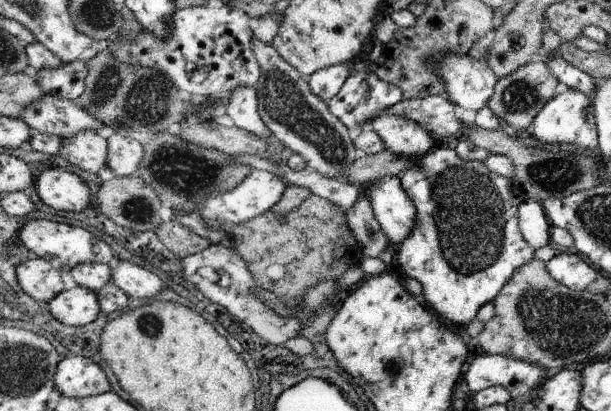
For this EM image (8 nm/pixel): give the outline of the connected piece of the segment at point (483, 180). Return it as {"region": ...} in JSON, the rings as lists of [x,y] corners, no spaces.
{"region":[[[445,144],[435,147],[425,157],[415,160],[412,168],[406,170],[399,177],[406,194],[416,204],[417,226],[405,241],[402,241],[402,244],[397,249],[394,249],[398,253],[396,264],[400,266],[407,277],[415,278],[422,284],[423,291],[421,297],[426,298],[426,304],[432,310],[438,311],[438,316],[440,316],[444,323],[455,327],[467,327],[476,318],[476,314],[478,314],[478,310],[482,306],[488,304],[488,302],[493,302],[497,294],[504,288],[506,282],[511,280],[516,270],[524,266],[526,262],[532,261],[532,246],[520,234],[517,217],[518,207],[522,204],[523,199],[527,197],[527,194],[514,177],[510,179],[504,178],[504,176],[500,176],[495,172],[490,172],[483,162],[466,162],[456,150],[450,149]]]}

